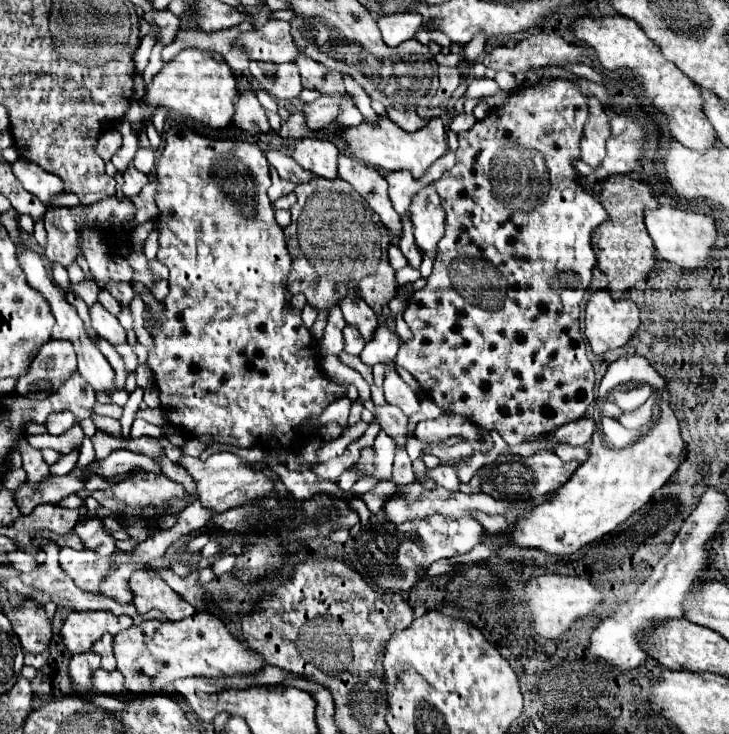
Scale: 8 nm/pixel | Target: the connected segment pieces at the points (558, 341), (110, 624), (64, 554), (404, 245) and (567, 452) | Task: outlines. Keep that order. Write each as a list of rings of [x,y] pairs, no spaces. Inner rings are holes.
[[[551,80],[547,86],[543,84],[519,84],[513,94],[505,100],[503,106],[493,108],[489,118],[475,122],[475,126],[467,132],[459,134],[459,148],[457,148],[457,162],[451,170],[447,170],[439,180],[435,180],[435,188],[441,194],[441,204],[447,212],[445,220],[445,236],[441,238],[441,244],[437,248],[437,256],[433,258],[433,272],[429,276],[429,282],[423,290],[417,290],[417,296],[411,298],[411,304],[407,306],[403,320],[413,332],[413,340],[407,344],[401,344],[399,354],[397,354],[397,366],[405,368],[409,374],[417,378],[421,388],[433,398],[433,402],[443,408],[445,412],[451,414],[461,414],[467,416],[471,422],[485,430],[497,430],[503,440],[511,446],[521,444],[525,440],[533,440],[541,434],[553,432],[563,424],[569,424],[573,420],[579,420],[595,396],[596,377],[593,372],[593,364],[589,360],[587,344],[585,338],[581,336],[579,328],[579,312],[581,312],[581,300],[585,296],[585,290],[589,286],[561,286],[563,278],[585,278],[589,280],[593,276],[593,268],[597,264],[593,246],[591,246],[591,236],[597,230],[601,222],[609,218],[601,202],[597,200],[595,194],[591,194],[581,182],[579,174],[573,166],[573,162],[579,158],[579,142],[583,138],[583,126],[589,114],[589,106],[583,102],[581,88],[573,82],[567,80]],[[457,272],[457,294],[453,294],[453,276]]]
[[[69,612],[61,628],[61,638],[69,652],[79,654],[87,652],[103,634],[117,636],[131,624],[129,616],[115,616],[111,612]]]
[[[67,546],[61,548],[59,564],[61,568],[65,568],[65,572],[69,572],[69,576],[81,590],[93,594],[99,592],[99,584],[111,572],[111,564],[89,548],[83,550],[73,550]]]
[[[403,216],[403,218],[401,218],[401,224],[403,224],[403,232],[401,232],[399,248],[401,248],[401,252],[407,256],[409,264],[415,266],[415,268],[419,268],[419,264],[421,264],[421,252],[419,252],[419,248],[417,248],[417,244],[415,244],[413,224],[411,224],[409,216]]]
[[[559,444],[555,452],[564,462],[577,460],[577,462],[582,464],[588,458],[588,449],[586,447],[572,447],[567,444]]]

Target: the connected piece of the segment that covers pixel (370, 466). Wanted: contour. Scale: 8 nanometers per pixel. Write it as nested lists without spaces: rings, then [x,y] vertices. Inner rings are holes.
[[[373,448],[361,450],[359,460],[357,460],[349,470],[361,472],[363,476],[373,476],[373,472],[375,472],[375,450],[373,450]]]

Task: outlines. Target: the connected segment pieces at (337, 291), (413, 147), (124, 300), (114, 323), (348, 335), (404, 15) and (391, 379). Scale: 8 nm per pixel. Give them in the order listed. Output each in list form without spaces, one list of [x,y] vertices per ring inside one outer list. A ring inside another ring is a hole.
[[[315,176],[295,188],[297,204],[291,206],[291,224],[283,228],[293,258],[287,282],[289,294],[303,294],[317,312],[331,312],[345,296],[357,294],[377,314],[395,298],[395,270],[389,264],[389,230],[369,204],[341,178],[327,180]],[[371,216],[373,224],[365,220]]]
[[[381,118],[377,126],[363,122],[353,128],[341,128],[337,136],[341,136],[349,144],[355,158],[375,168],[383,168],[387,172],[409,170],[415,180],[419,180],[431,168],[431,164],[447,152],[447,138],[445,138],[445,128],[441,118],[433,118],[425,128],[411,134],[395,126],[389,118]]]
[[[108,282],[107,287],[114,298],[119,300],[122,309],[129,309],[131,300],[139,295],[129,282],[117,282],[117,286],[109,286]]]
[[[95,304],[91,310],[91,322],[93,322],[93,328],[99,336],[103,336],[107,342],[111,344],[127,344],[127,332],[125,328],[119,324],[119,320],[109,314],[101,304]]]
[[[345,326],[343,328],[343,344],[345,344],[345,352],[349,354],[361,354],[361,350],[365,348],[365,340],[361,340],[361,334],[357,332],[357,328],[353,326]]]
[[[399,12],[393,16],[379,18],[377,24],[383,34],[383,42],[389,46],[399,46],[401,42],[413,38],[413,34],[421,28],[423,20],[417,12]]]
[[[387,364],[387,378],[385,378],[383,390],[385,390],[385,400],[389,404],[401,408],[401,412],[405,416],[411,416],[411,414],[419,412],[417,394],[401,380],[401,376],[395,372],[393,364]]]

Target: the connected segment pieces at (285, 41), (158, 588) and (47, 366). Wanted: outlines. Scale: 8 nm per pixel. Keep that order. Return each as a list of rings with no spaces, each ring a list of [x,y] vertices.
[[[269,20],[265,28],[241,34],[237,38],[237,44],[247,50],[251,60],[273,64],[293,62],[299,54],[303,54],[303,50],[297,48],[291,36],[291,24],[283,20]]]
[[[155,570],[133,572],[129,586],[135,594],[133,604],[139,612],[149,612],[157,608],[169,620],[183,620],[195,614],[195,608],[189,602],[185,602],[175,590],[171,590]]]
[[[51,340],[35,356],[29,376],[17,382],[15,392],[29,398],[47,398],[47,392],[57,392],[75,372],[77,362],[73,344],[69,344],[69,340]]]

